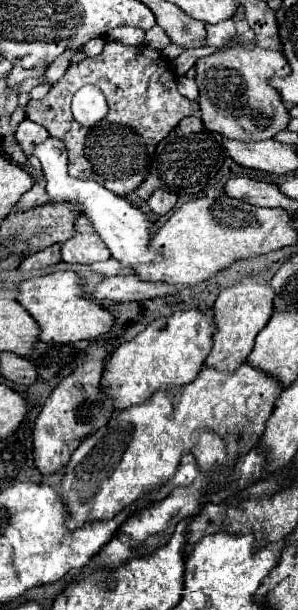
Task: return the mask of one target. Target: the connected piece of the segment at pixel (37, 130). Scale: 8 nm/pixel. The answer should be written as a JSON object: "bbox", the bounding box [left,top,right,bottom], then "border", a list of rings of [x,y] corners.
{"bbox":[16,119,48,153],"border":[[[24,119],[24,121],[18,125],[18,129],[16,129],[16,139],[18,139],[18,143],[24,147],[24,151],[28,153],[28,151],[32,151],[38,143],[42,143],[42,141],[48,139],[48,131],[46,131],[42,125],[38,125],[38,123],[30,121],[30,119]]]}

